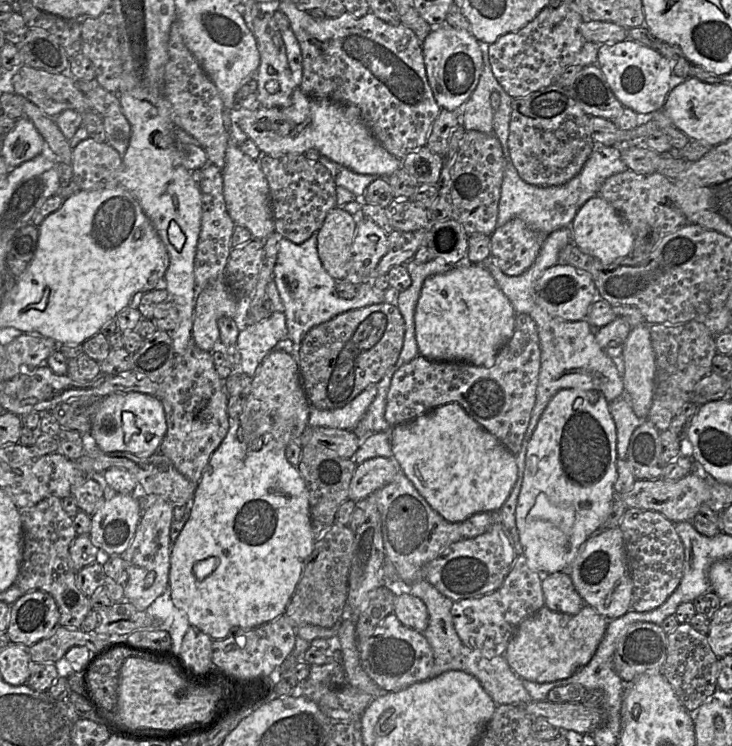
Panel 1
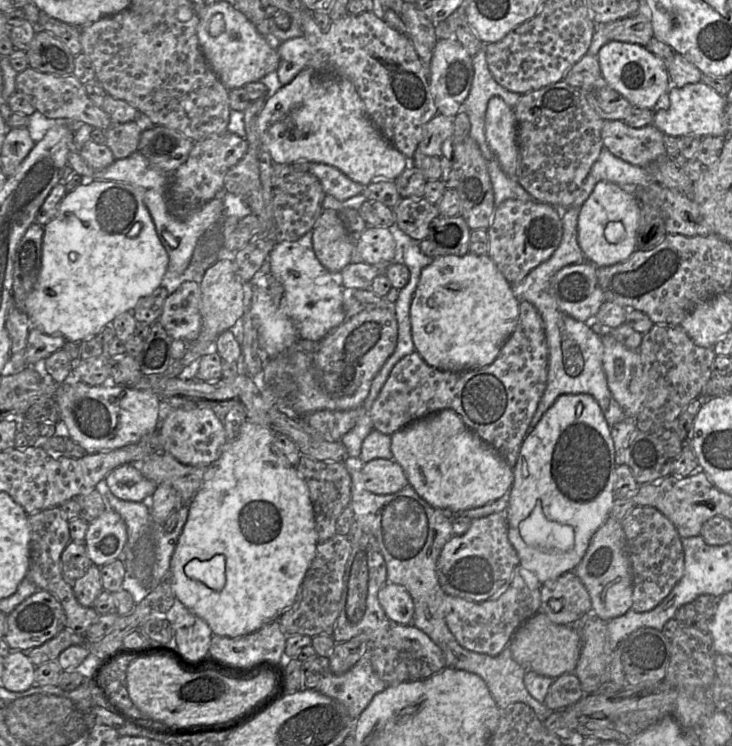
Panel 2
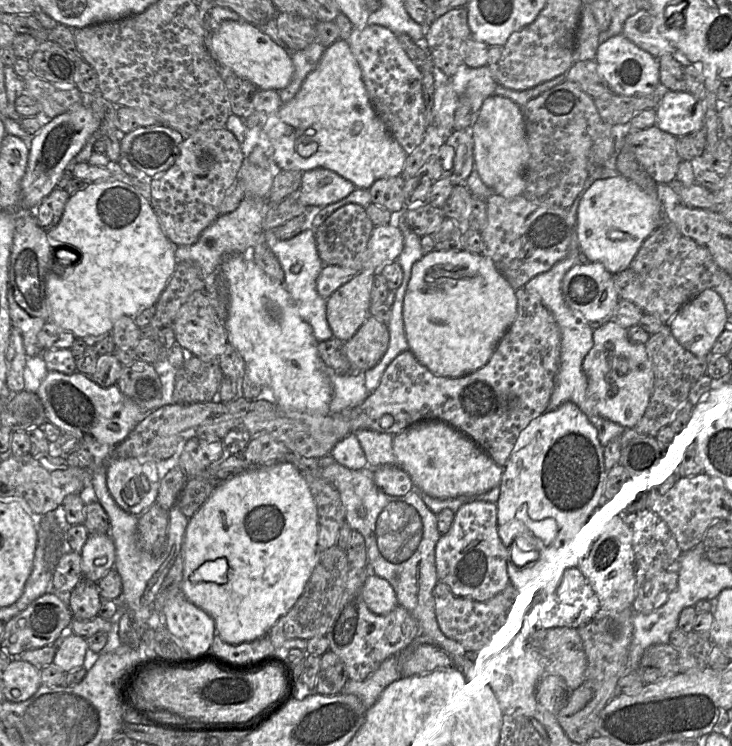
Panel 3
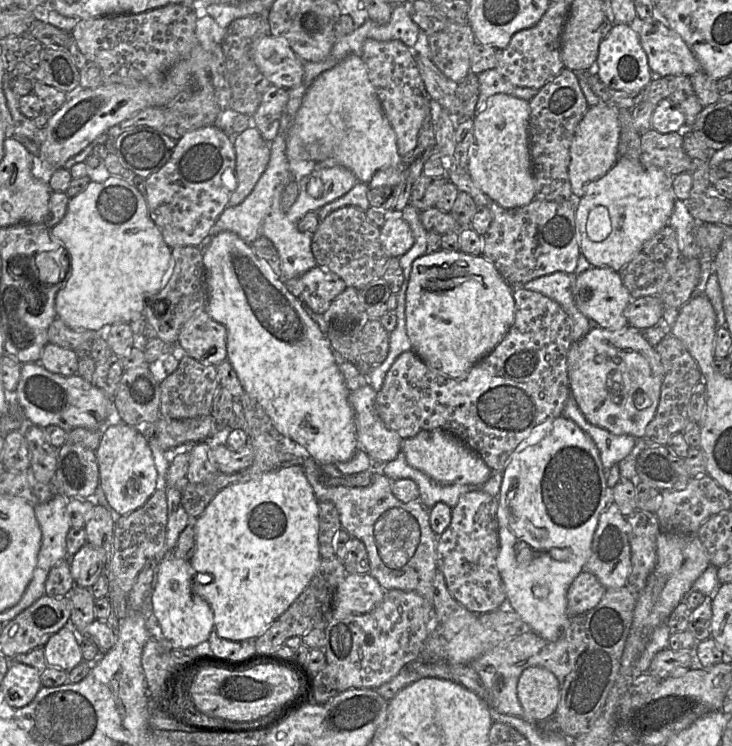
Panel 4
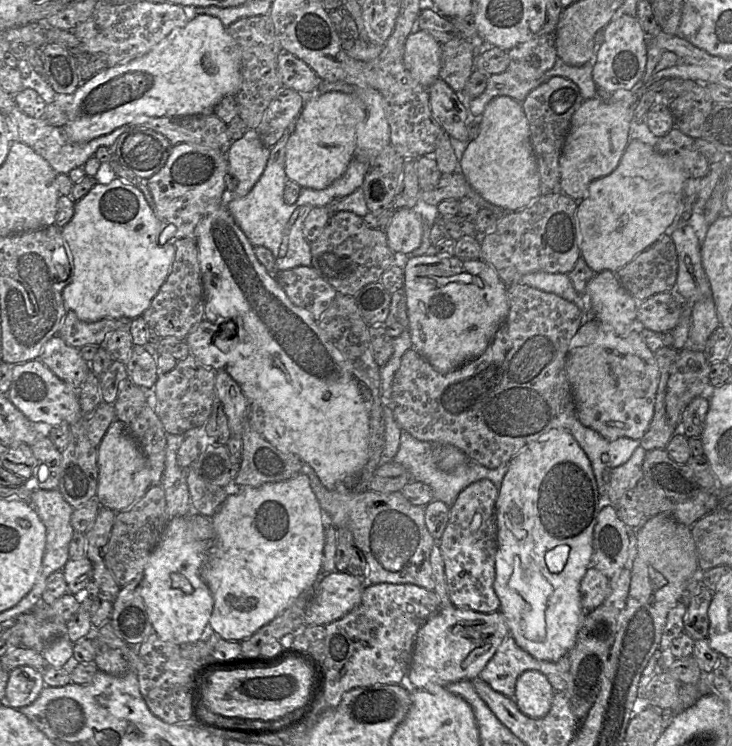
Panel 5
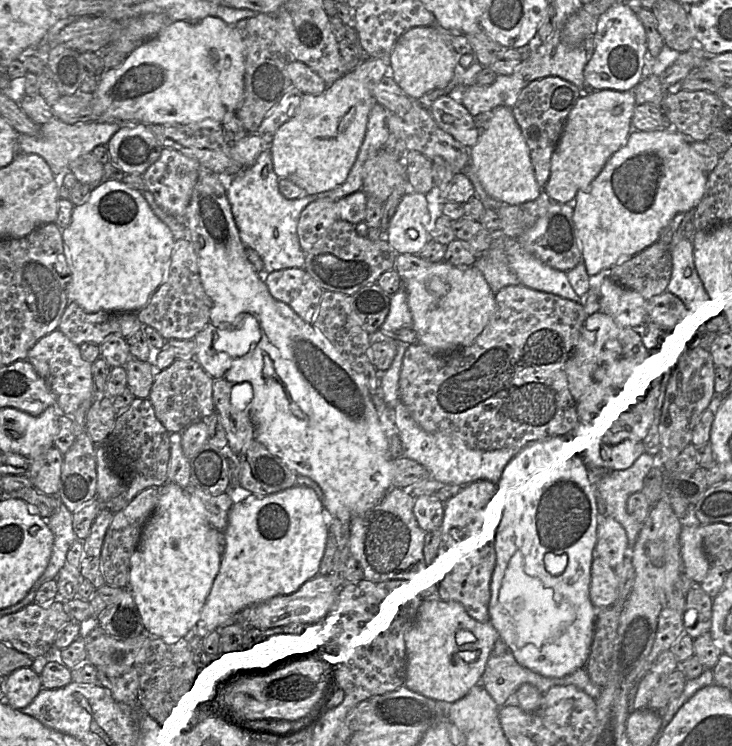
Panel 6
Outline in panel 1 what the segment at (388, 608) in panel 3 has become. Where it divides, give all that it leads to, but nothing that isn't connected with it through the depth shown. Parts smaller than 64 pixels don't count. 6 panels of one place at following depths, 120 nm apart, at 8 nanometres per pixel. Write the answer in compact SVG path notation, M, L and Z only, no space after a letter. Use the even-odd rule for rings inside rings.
M402 593L395 597L393 614L406 627L423 633L429 623L429 614L425 603L418 597Z

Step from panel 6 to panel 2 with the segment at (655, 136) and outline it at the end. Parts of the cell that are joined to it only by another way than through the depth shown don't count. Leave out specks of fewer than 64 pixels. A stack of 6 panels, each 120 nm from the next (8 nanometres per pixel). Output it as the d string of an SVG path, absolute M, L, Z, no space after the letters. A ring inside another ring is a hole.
M600 181L580 209L578 244L584 257L596 267L626 261L636 251L640 206L636 198L617 184Z

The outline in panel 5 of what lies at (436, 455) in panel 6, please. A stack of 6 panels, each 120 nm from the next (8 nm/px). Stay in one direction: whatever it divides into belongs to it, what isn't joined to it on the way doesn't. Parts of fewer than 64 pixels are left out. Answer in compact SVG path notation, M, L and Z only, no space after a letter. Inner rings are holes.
M401 430L399 449L391 461L401 464L410 473L412 481L427 484L432 489L434 500L439 500L451 507L463 489L476 481L484 479L490 480L498 490L501 487L509 463L504 463L496 468L487 468L473 460L469 460L451 472L444 472L438 468L434 460L433 447L432 443L421 441L408 432Z

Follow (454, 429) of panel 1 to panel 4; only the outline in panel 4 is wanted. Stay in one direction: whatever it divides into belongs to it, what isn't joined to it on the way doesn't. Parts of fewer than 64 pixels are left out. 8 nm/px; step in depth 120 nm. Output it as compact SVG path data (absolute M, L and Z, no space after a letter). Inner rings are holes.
M422 430L415 436L404 439L401 450L410 466L441 483L484 484L492 474L492 470L477 452L454 435L441 430Z

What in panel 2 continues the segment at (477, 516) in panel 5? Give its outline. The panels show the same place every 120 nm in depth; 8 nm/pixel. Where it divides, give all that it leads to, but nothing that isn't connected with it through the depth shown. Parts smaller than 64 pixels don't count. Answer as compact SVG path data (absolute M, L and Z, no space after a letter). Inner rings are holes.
M493 513L473 519L465 534L454 535L444 545L437 561L437 575L446 594L484 602L499 598L508 589L519 563L518 554L508 539L504 514Z

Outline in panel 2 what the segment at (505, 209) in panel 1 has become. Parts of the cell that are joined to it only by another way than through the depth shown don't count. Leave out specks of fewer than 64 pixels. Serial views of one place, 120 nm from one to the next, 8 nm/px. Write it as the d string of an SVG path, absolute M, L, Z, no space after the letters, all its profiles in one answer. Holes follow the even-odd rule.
M603 147L570 207L581 208L600 181L617 184L630 194L637 187L656 182L644 168L623 161ZM496 158L488 161L488 172L493 187L494 204L496 208L508 199L524 202L536 201L520 185L517 179L512 179L504 173Z

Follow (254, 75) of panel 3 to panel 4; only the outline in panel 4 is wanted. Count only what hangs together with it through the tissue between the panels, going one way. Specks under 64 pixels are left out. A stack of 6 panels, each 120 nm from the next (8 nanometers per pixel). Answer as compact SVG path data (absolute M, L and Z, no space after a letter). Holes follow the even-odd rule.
M266 35L256 40L252 46L252 57L271 85L291 89L303 79L304 62L284 38Z

